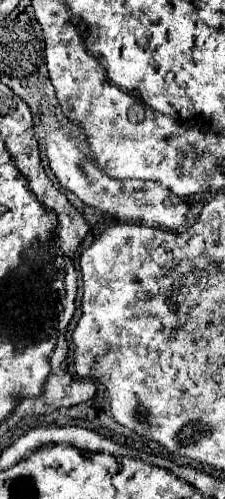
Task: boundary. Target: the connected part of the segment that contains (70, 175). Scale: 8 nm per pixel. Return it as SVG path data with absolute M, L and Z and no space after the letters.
M51 130L47 134L47 158L59 184L71 190L87 206L95 206L101 212L107 212L115 218L143 220L147 226L159 226L167 230L185 230L189 226L189 204L183 198L175 196L169 188L165 188L159 182L145 182L135 178L113 180L105 176L97 168L97 164L85 156L85 152L77 146L77 142L65 138L61 130Z

